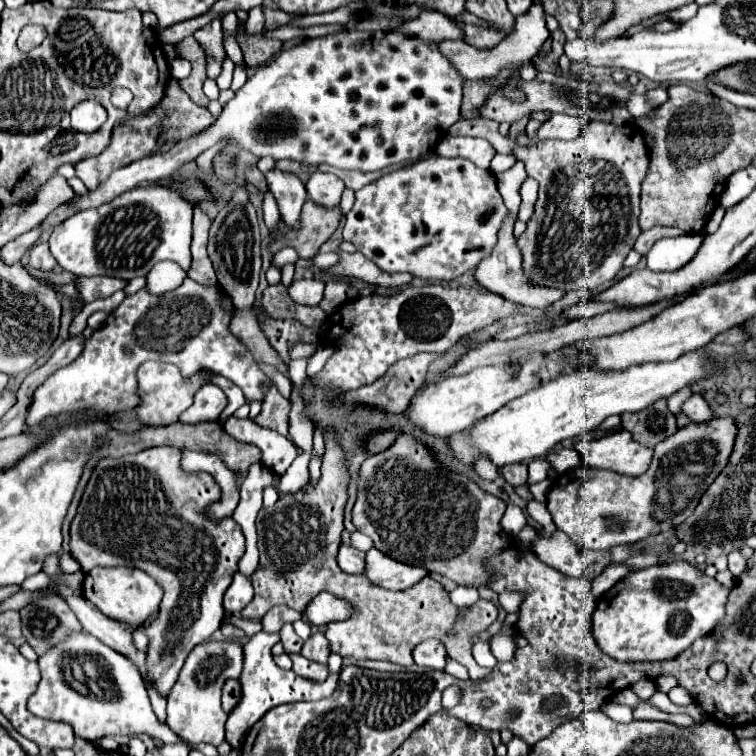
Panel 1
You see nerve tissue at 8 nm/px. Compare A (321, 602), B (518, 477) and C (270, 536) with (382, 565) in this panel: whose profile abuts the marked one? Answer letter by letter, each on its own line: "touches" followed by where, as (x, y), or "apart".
A: apart
B: apart
C: touches (392, 589)

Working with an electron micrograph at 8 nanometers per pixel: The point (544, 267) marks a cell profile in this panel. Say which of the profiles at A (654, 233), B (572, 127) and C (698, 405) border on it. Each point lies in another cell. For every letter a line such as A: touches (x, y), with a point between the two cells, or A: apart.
A: touches (636, 239)
B: touches (564, 138)
C: apart

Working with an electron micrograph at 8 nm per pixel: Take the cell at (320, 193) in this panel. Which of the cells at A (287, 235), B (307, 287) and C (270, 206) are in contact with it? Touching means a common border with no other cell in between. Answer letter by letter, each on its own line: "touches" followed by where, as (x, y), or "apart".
A: touches (322, 205)
B: apart
C: apart

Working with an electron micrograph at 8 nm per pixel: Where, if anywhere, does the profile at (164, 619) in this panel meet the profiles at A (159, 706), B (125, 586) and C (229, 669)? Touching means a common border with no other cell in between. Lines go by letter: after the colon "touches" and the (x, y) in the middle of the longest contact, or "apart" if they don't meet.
A: touches (158, 692)
B: touches (139, 569)
C: touches (183, 664)

